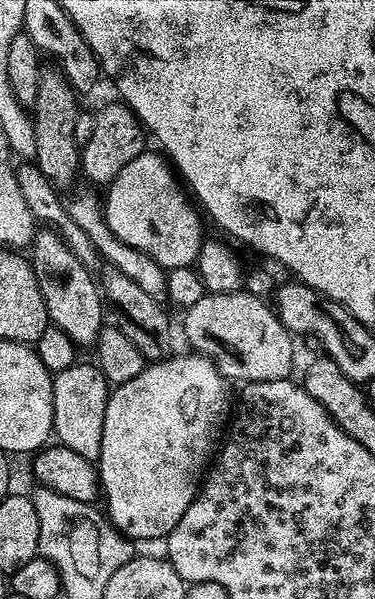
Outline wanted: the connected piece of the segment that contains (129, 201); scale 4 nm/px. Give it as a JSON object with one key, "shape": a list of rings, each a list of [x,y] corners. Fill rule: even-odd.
{"shape":[[[146,151],[135,155],[135,159],[115,175],[103,193],[105,222],[116,237],[127,243],[127,247],[155,259],[162,269],[190,267],[201,250],[202,214],[172,164],[157,153]]]}

